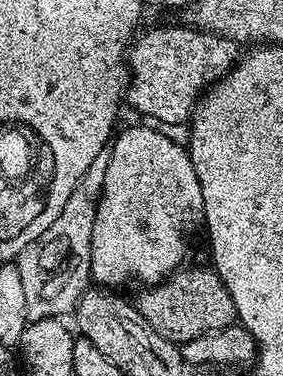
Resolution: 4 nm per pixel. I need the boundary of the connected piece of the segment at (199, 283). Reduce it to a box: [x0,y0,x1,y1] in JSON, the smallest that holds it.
[136,267,238,346]

